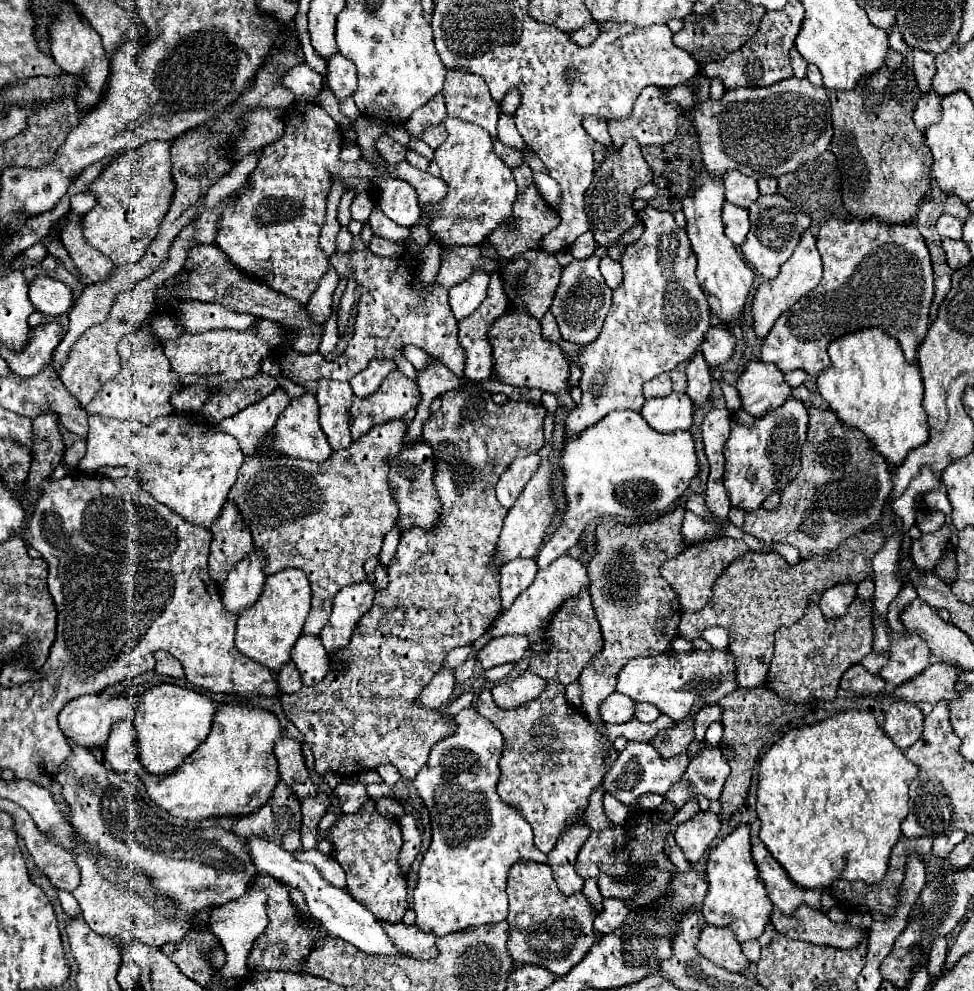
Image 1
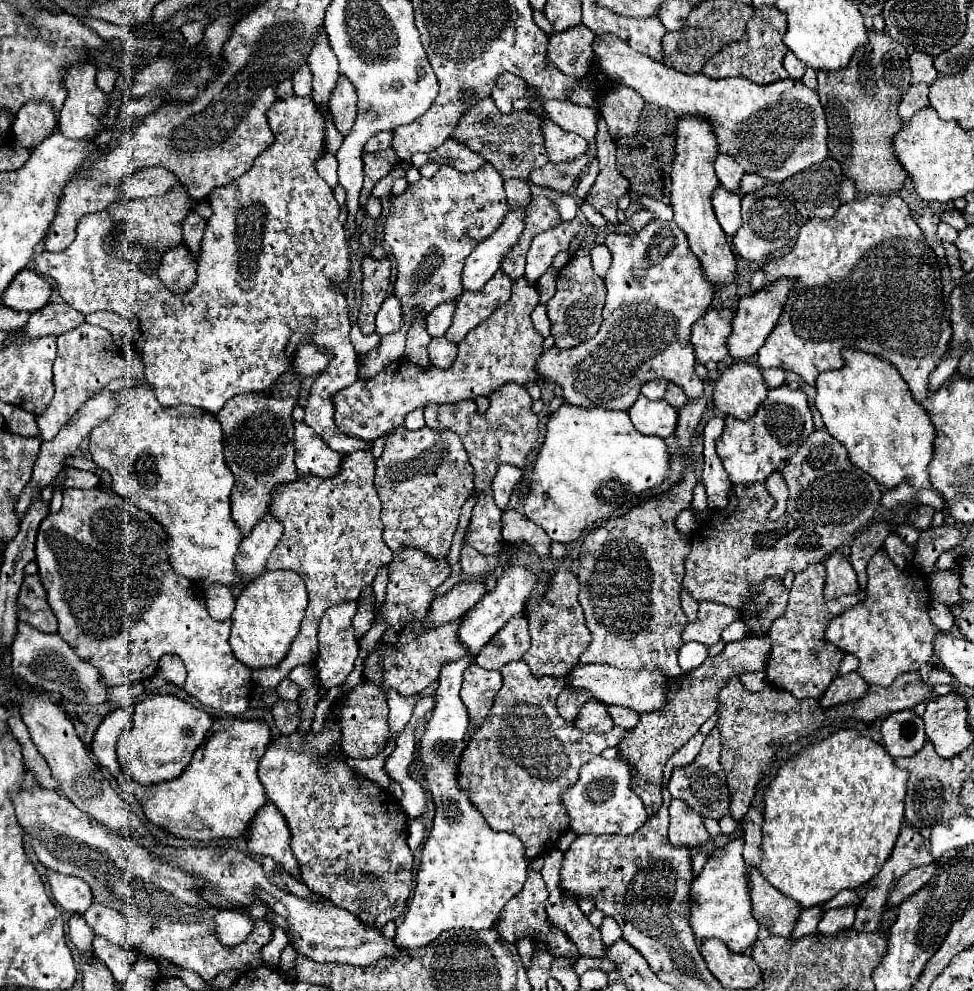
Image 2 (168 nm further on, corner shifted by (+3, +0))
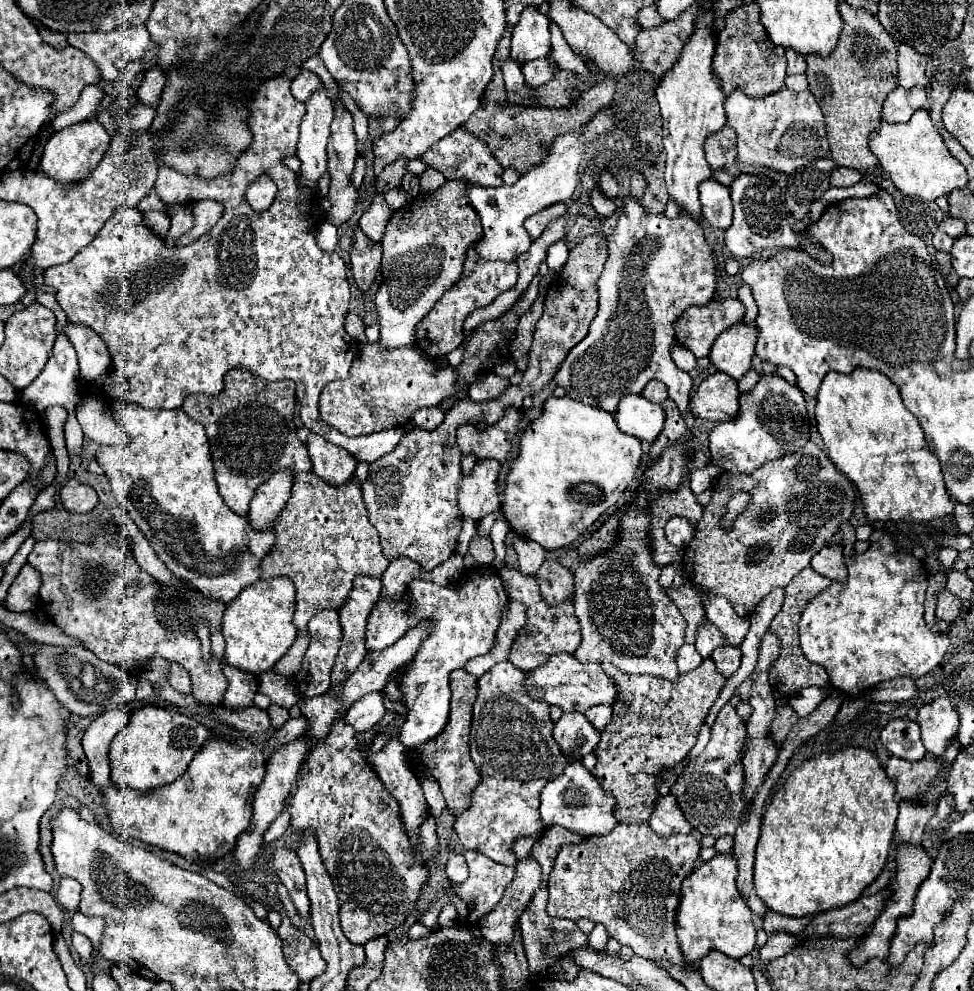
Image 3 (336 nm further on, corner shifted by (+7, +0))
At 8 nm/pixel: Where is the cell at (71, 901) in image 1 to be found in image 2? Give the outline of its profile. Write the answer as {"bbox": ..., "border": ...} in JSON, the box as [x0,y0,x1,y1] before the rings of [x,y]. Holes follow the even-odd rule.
{"bbox":[69,914,93,954],"border":[[[71,914],[69,916],[69,936],[73,940],[73,944],[79,948],[81,954],[91,954],[93,952],[93,932],[89,932],[89,926],[85,924],[83,916],[81,914]]]}

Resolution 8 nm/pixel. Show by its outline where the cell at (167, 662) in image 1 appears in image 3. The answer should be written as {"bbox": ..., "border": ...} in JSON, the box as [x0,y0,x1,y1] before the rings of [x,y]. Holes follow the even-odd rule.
{"bbox":[169,664,191,694],"border":[[[171,664],[171,668],[169,668],[169,682],[181,694],[189,694],[191,692],[189,672],[185,672],[185,668],[181,668],[179,664]]]}

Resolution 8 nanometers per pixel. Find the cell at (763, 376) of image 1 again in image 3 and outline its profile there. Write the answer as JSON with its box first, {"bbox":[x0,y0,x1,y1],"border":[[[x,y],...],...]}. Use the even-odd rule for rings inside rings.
{"bbox":[689,372,739,422],"border":[[[723,372],[707,376],[689,400],[689,412],[693,418],[703,418],[713,422],[733,420],[737,408],[739,408],[737,380],[725,376]]]}

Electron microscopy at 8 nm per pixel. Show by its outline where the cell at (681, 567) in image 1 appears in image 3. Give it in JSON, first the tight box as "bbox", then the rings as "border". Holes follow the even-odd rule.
{"bbox":[683,442,857,616],"border":[[[807,442],[801,450],[797,450],[791,456],[783,456],[779,460],[763,464],[753,474],[723,472],[717,484],[713,486],[711,502],[703,508],[703,518],[697,524],[693,540],[685,548],[683,570],[687,572],[695,588],[707,588],[719,592],[719,596],[729,600],[729,604],[739,616],[749,616],[773,588],[787,586],[793,576],[797,576],[803,568],[809,566],[811,558],[839,530],[839,524],[851,518],[855,500],[857,500],[857,490],[853,488],[853,482],[849,482],[849,478],[843,476],[835,468],[835,464],[827,458],[827,454],[813,442]],[[735,492],[749,492],[751,500],[735,520],[733,530],[727,532],[719,526],[719,522],[725,514],[725,504]],[[769,508],[775,510],[775,518],[769,524],[765,524],[761,520],[761,514],[763,510]]]}

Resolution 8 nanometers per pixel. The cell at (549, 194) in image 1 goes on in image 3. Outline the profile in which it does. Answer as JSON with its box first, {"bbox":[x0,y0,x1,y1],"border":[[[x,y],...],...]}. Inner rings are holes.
{"bbox":[545,240,567,274],"border":[[[559,240],[559,242],[555,242],[553,246],[549,246],[547,248],[547,256],[545,256],[545,262],[547,262],[547,266],[549,266],[549,270],[555,274],[555,272],[559,272],[563,266],[565,266],[565,262],[567,262],[567,244],[565,244],[565,240]]]}

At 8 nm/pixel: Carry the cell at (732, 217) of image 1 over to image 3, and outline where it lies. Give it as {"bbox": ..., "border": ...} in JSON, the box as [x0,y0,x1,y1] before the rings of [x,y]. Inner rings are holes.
{"bbox":[699,178,733,230],"border":[[[709,178],[699,186],[699,198],[701,198],[701,210],[703,218],[713,226],[727,230],[733,220],[733,204],[729,196],[729,188],[719,184],[717,180]]]}

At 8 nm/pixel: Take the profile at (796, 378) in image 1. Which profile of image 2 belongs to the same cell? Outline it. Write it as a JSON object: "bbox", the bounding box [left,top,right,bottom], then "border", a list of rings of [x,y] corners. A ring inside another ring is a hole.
{"bbox":[761,368,785,388],"border":[[[761,368],[761,372],[763,372],[765,384],[767,384],[769,388],[775,388],[775,386],[783,386],[783,384],[785,384],[785,370],[781,370],[781,368],[763,370],[763,368]]]}

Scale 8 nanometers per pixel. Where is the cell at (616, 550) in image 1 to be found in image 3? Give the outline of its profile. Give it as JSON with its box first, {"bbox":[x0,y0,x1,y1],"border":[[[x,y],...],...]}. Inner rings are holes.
{"bbox":[573,444,689,680],"border":[[[677,444],[671,448],[665,448],[665,452],[661,454],[661,458],[655,462],[653,470],[643,474],[643,482],[639,486],[639,502],[637,506],[633,504],[625,516],[621,518],[621,538],[617,540],[615,548],[603,556],[595,556],[589,562],[579,564],[579,568],[575,570],[575,592],[577,598],[573,598],[573,606],[575,606],[575,616],[579,620],[581,626],[581,644],[575,650],[575,658],[587,658],[589,662],[609,662],[613,666],[617,666],[624,674],[631,675],[633,673],[649,674],[665,678],[665,680],[677,680],[679,672],[677,672],[677,664],[675,664],[675,656],[677,650],[685,644],[685,618],[681,616],[679,608],[673,608],[673,604],[669,604],[669,596],[665,596],[665,590],[657,584],[657,576],[659,576],[659,568],[653,564],[651,558],[651,548],[649,548],[649,510],[647,510],[647,494],[657,488],[657,490],[677,490],[679,482],[683,478],[683,474],[689,472],[689,458],[687,458],[687,450],[685,444]]]}

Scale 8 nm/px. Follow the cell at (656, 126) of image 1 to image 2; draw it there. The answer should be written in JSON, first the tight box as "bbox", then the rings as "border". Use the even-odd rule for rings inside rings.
{"bbox":[599,86,643,140],"border":[[[613,86],[599,98],[599,112],[615,140],[637,134],[641,110],[643,98],[629,86]]]}

